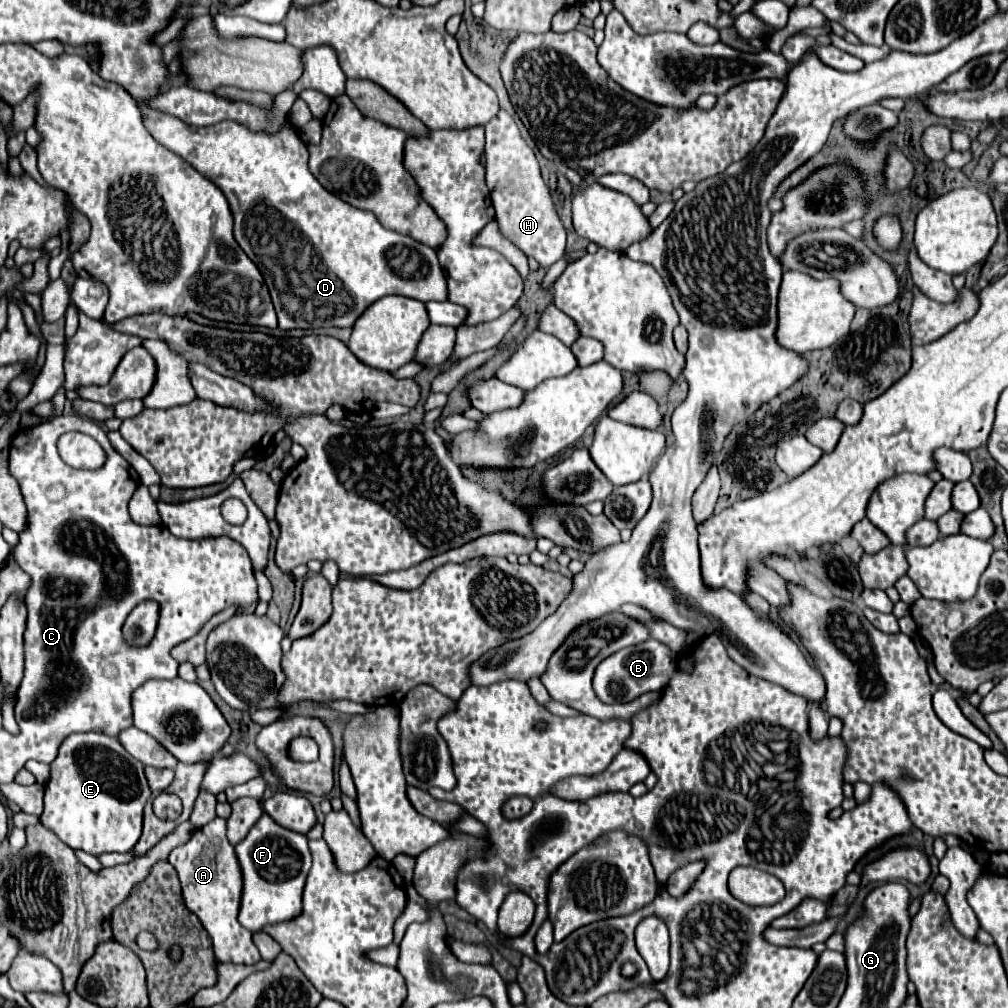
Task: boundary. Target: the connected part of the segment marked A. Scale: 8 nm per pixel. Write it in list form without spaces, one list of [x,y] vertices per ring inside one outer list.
[[[216,817],[208,825],[196,829],[190,841],[178,845],[168,861],[176,869],[182,883],[182,897],[186,909],[194,913],[202,927],[208,931],[214,947],[214,955],[220,963],[254,965],[260,961],[260,953],[252,941],[252,933],[238,923],[240,895],[242,895],[242,873],[234,847],[226,839],[226,819]]]

